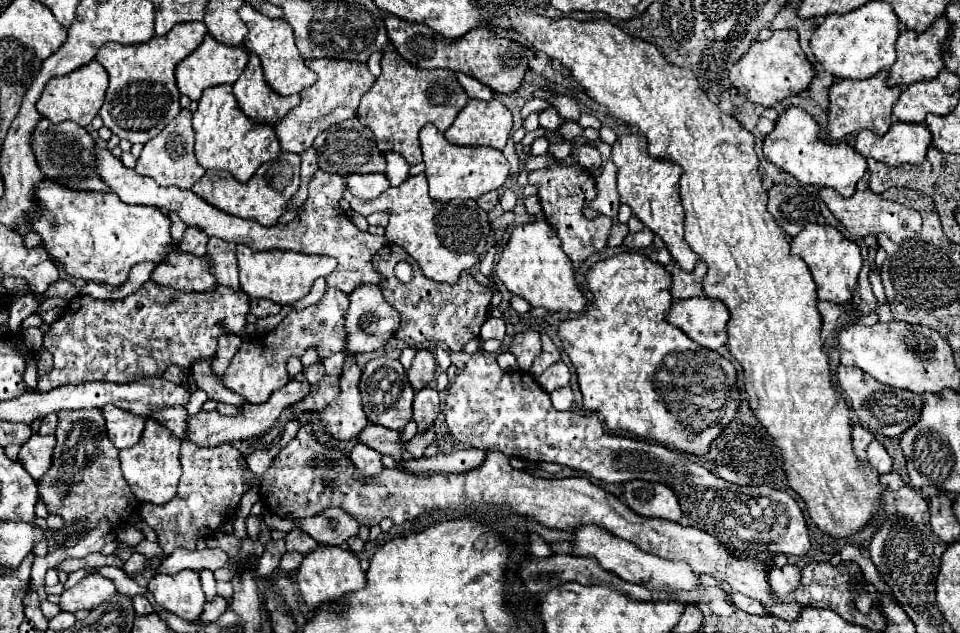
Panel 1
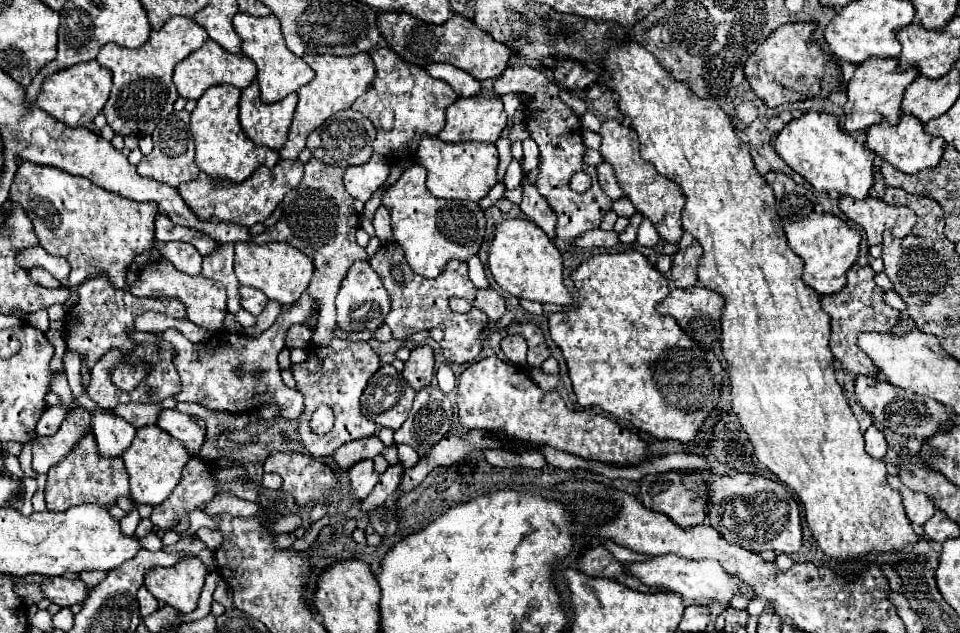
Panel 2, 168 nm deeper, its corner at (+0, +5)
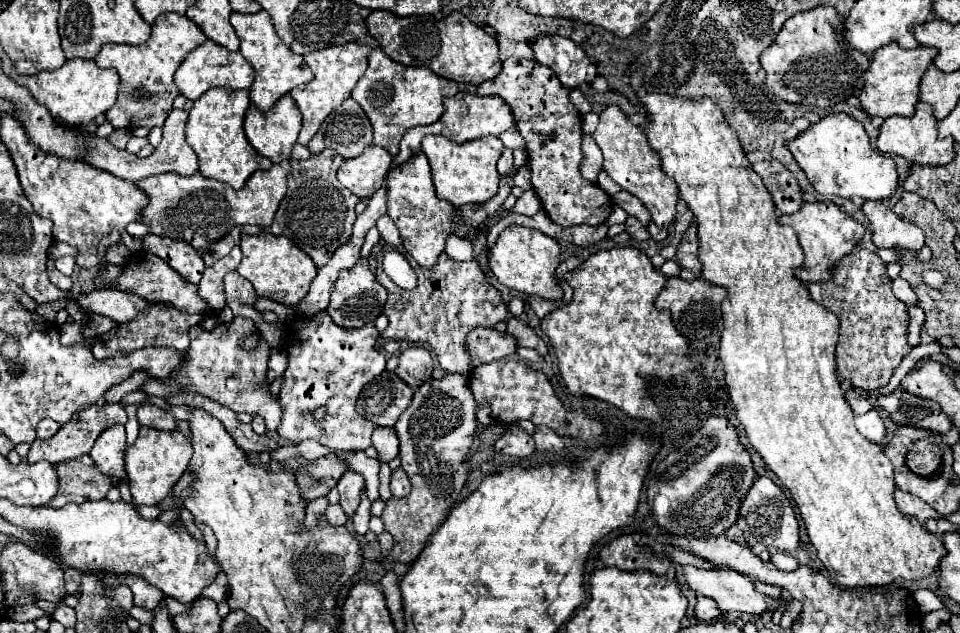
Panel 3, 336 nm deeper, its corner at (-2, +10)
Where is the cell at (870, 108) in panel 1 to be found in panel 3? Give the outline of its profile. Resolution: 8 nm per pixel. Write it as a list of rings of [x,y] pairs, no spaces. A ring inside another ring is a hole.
[[[887,45],[873,53],[873,61],[865,73],[865,85],[861,89],[859,101],[863,109],[875,117],[891,117],[891,115],[903,115],[911,117],[915,113],[915,107],[919,103],[919,83],[927,67],[937,57],[937,49],[933,47],[917,47],[917,49],[903,49],[899,45]]]

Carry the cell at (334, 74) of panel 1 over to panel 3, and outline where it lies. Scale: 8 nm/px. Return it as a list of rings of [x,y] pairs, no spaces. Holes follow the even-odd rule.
[[[345,43],[345,45],[337,45],[337,47],[327,47],[321,51],[313,51],[305,55],[305,63],[309,65],[309,69],[313,71],[313,81],[307,85],[299,85],[291,89],[291,97],[297,103],[301,115],[303,115],[303,129],[299,133],[297,143],[307,145],[309,139],[317,133],[317,129],[321,127],[321,123],[325,121],[325,117],[337,109],[345,99],[351,97],[353,87],[357,85],[359,77],[365,73],[367,69],[367,57],[371,53],[369,45],[359,45],[359,43]]]

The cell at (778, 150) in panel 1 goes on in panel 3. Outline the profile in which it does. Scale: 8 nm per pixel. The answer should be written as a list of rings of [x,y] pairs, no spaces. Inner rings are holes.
[[[831,113],[811,125],[803,135],[789,141],[789,151],[805,171],[813,189],[821,195],[883,201],[893,197],[897,191],[899,175],[895,161],[889,155],[873,151],[863,125],[845,113]]]

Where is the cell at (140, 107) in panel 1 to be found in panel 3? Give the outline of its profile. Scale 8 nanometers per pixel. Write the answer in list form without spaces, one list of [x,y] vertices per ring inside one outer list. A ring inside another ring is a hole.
[[[163,13],[153,23],[151,37],[141,45],[103,45],[95,63],[99,67],[115,67],[121,85],[117,103],[105,113],[107,121],[115,129],[131,129],[131,127],[163,127],[167,113],[171,111],[173,99],[179,95],[177,85],[173,83],[173,73],[185,59],[189,51],[199,47],[207,37],[203,31],[189,21],[185,15]]]

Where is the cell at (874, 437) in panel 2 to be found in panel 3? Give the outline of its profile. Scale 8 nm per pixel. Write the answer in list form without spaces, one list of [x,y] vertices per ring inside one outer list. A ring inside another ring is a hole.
[[[871,409],[871,411],[863,413],[863,415],[857,415],[857,417],[855,417],[855,427],[857,427],[859,433],[861,433],[863,437],[867,437],[871,443],[881,443],[883,435],[885,435],[883,419],[881,419],[881,415],[879,415],[875,409]]]

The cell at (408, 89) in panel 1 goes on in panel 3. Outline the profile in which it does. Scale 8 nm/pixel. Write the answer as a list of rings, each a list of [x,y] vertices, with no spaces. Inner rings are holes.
[[[375,47],[369,55],[369,67],[365,71],[365,75],[359,79],[359,83],[353,89],[353,99],[363,107],[365,115],[369,117],[371,125],[373,125],[373,143],[381,145],[383,149],[387,149],[393,157],[397,157],[399,153],[399,141],[403,137],[403,133],[409,127],[417,127],[417,125],[431,125],[435,123],[441,115],[443,115],[443,97],[457,93],[457,85],[449,79],[443,79],[439,75],[435,75],[433,71],[425,69],[425,67],[407,67],[407,65],[399,65],[395,61],[389,61],[389,57]]]

